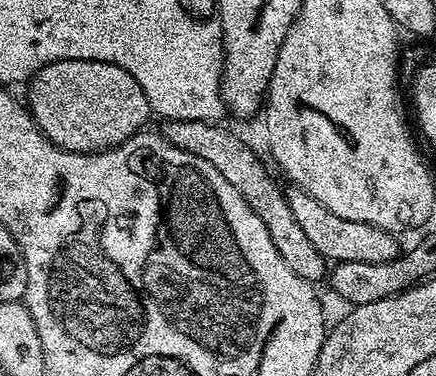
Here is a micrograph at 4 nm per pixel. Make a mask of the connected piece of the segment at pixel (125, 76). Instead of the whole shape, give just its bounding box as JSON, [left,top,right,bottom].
[26,60,152,154]

